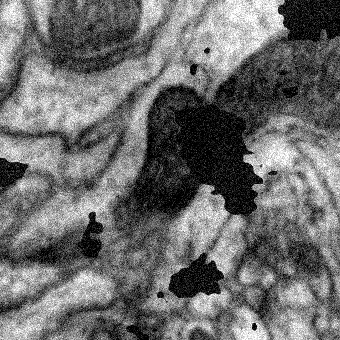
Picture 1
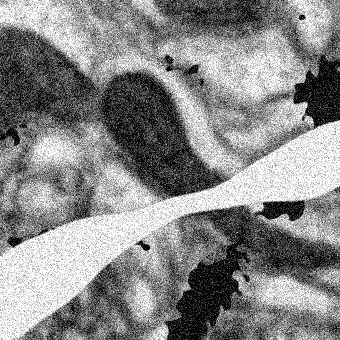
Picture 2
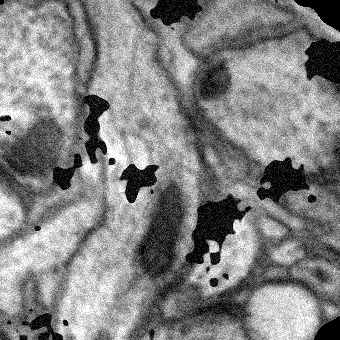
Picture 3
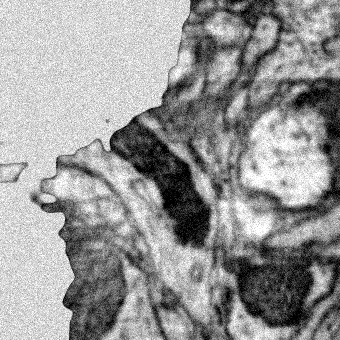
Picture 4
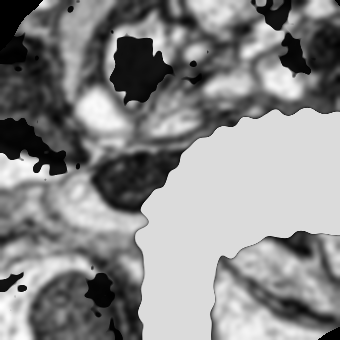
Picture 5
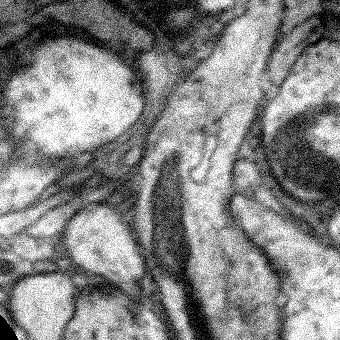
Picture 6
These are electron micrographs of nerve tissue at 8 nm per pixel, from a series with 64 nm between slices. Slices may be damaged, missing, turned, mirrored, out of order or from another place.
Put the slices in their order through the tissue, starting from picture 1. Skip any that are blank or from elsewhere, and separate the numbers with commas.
1, 2, 5, 4, 6, 3

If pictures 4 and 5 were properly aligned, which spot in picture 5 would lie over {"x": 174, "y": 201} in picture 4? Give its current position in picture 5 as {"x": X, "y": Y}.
{"x": 146, "y": 185}

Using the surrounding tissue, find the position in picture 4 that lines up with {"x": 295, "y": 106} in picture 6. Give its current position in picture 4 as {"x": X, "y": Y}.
{"x": 120, "y": 295}

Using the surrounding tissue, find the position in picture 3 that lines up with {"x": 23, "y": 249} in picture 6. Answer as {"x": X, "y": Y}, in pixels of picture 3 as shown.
{"x": 293, "y": 252}

